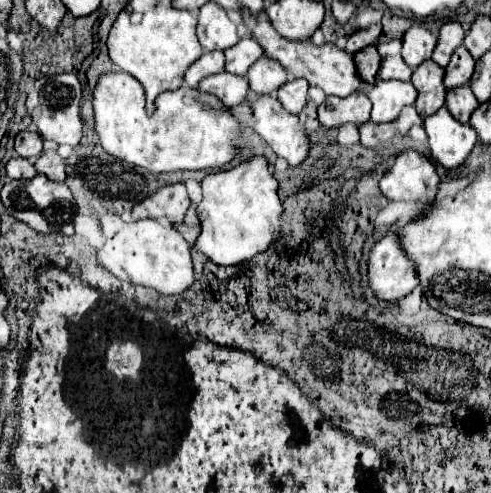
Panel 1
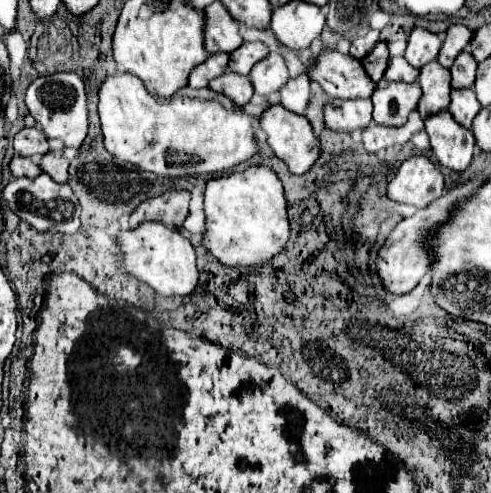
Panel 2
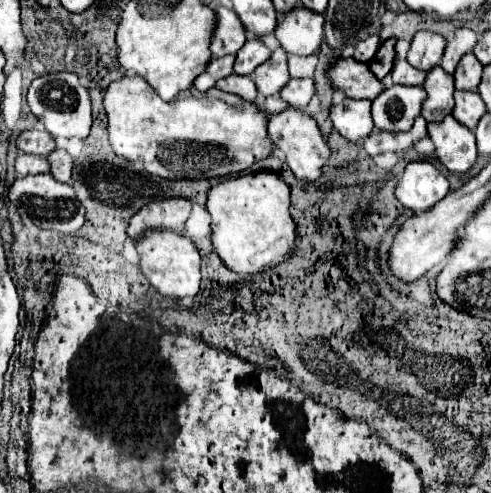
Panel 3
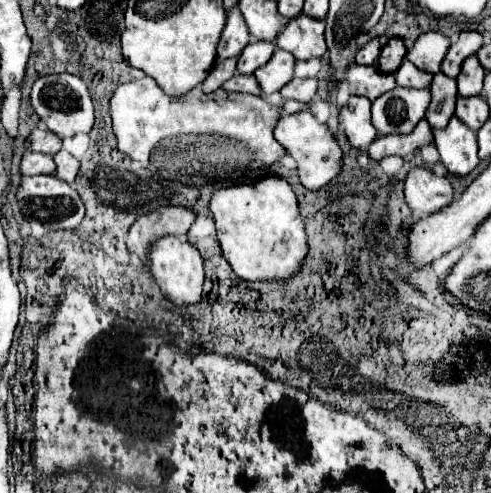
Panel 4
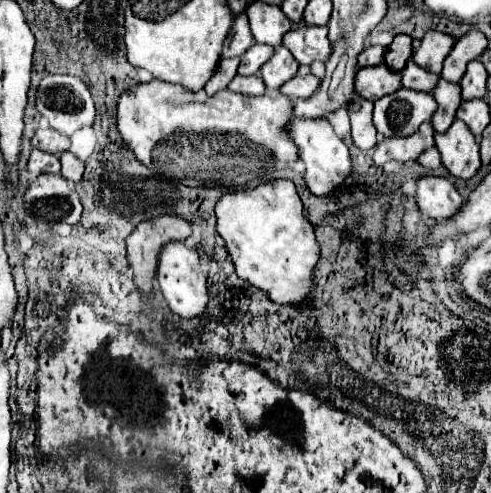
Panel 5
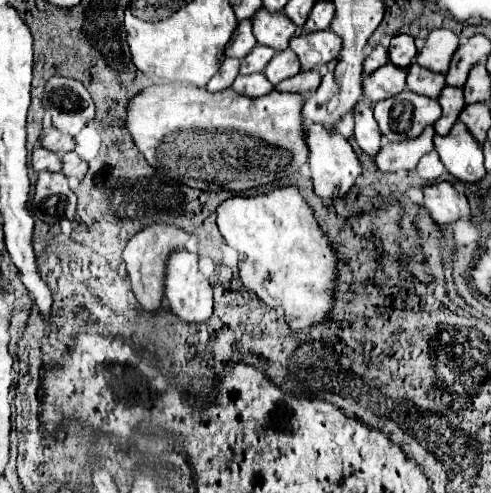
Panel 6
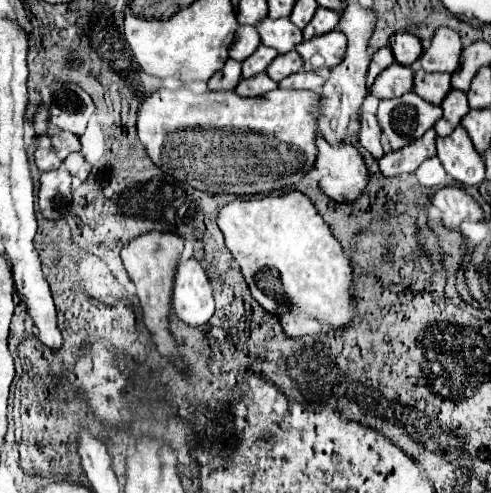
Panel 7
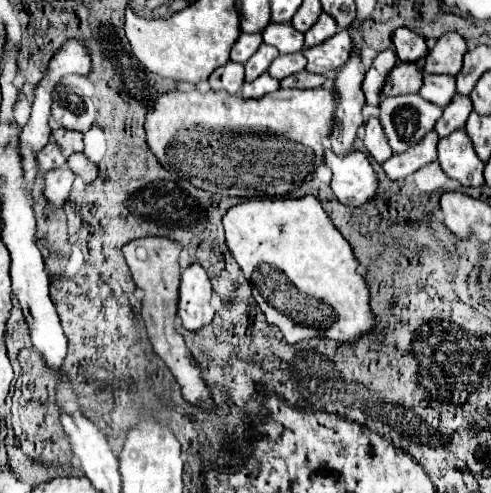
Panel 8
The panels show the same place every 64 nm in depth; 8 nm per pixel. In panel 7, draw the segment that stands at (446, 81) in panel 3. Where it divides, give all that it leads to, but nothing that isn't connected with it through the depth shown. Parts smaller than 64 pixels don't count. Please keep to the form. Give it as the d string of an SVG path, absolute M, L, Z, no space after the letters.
M452 90L448 94L448 100L444 100L444 104L442 104L442 110L444 110L444 116L436 122L434 130L438 136L450 136L454 132L454 128L460 124L460 120L470 110L466 94L460 90Z

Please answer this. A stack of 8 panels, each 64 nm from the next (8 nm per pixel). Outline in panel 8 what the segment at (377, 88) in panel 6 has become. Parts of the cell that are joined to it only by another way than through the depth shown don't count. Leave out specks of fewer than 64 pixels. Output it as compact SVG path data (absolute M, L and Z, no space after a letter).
M398 62L384 84L384 96L400 96L400 94L418 92L422 86L422 76L424 72L418 64Z

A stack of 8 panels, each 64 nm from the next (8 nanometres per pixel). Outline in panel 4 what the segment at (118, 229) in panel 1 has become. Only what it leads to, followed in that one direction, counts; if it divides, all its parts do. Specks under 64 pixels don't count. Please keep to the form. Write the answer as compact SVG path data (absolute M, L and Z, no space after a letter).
M166 236L160 238L156 246L152 246L148 254L148 268L160 286L162 294L176 306L186 308L194 306L202 300L202 284L204 284L204 266L200 252L182 236Z

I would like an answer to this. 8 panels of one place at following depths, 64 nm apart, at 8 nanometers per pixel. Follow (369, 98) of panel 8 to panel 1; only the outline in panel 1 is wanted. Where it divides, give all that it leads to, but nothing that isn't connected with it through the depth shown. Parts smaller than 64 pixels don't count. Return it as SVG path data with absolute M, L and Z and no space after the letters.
M374 24L374 26L368 26L368 28L356 30L356 32L348 38L346 52L348 52L348 54L356 54L356 52L360 52L360 50L366 48L366 46L376 44L380 32L382 32L382 26L380 26L380 24Z

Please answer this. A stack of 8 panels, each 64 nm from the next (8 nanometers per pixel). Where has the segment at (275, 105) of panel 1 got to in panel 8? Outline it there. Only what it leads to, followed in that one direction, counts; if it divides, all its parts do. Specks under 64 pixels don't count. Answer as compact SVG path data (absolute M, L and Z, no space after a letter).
M326 150L324 164L332 170L332 190L342 204L362 206L372 200L378 190L378 178L368 162L368 156L362 152L350 152L340 158L334 152Z

